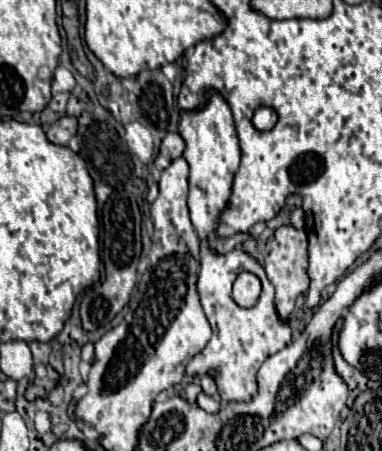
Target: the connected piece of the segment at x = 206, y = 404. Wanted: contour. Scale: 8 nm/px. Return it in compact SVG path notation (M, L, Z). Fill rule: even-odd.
M201 392L197 397L197 405L208 413L218 413L220 410L220 403Z

